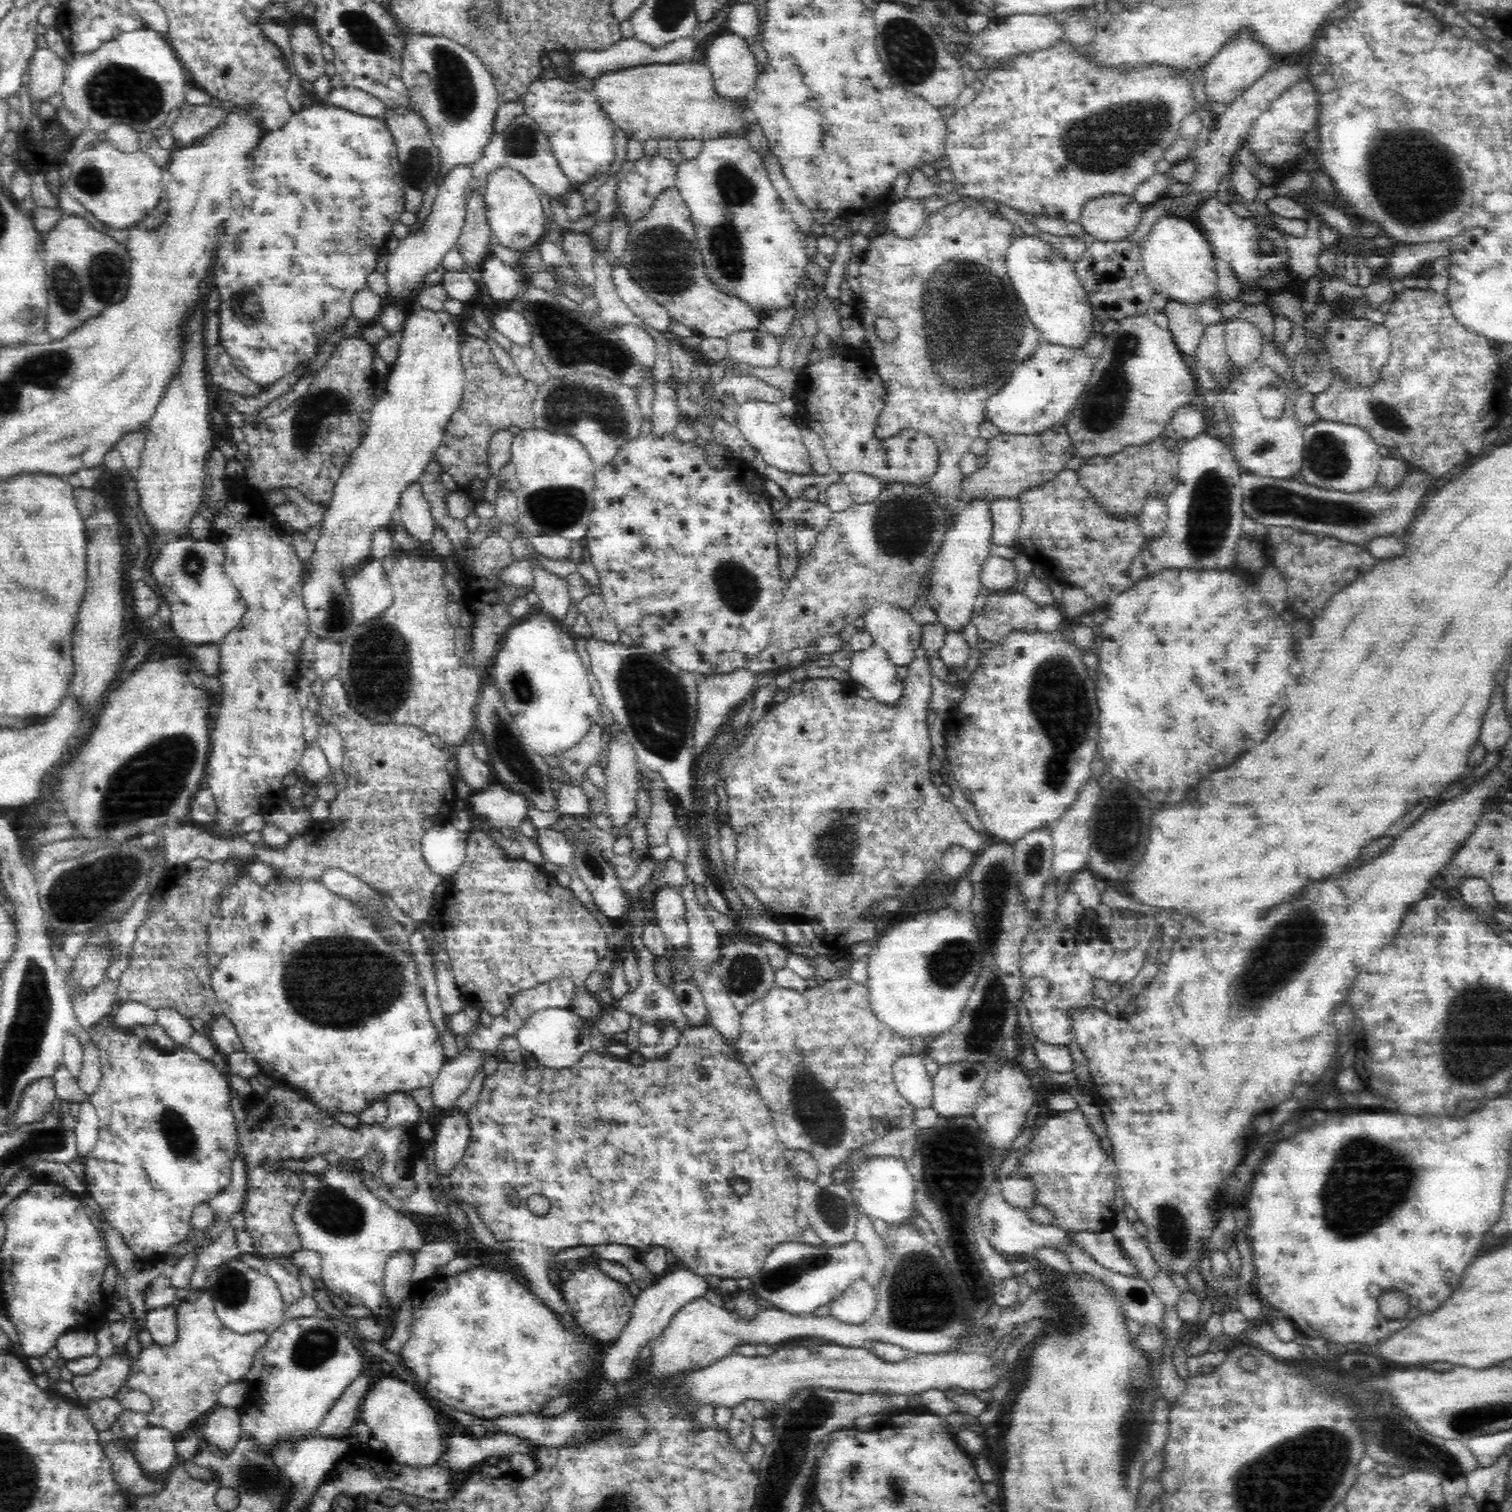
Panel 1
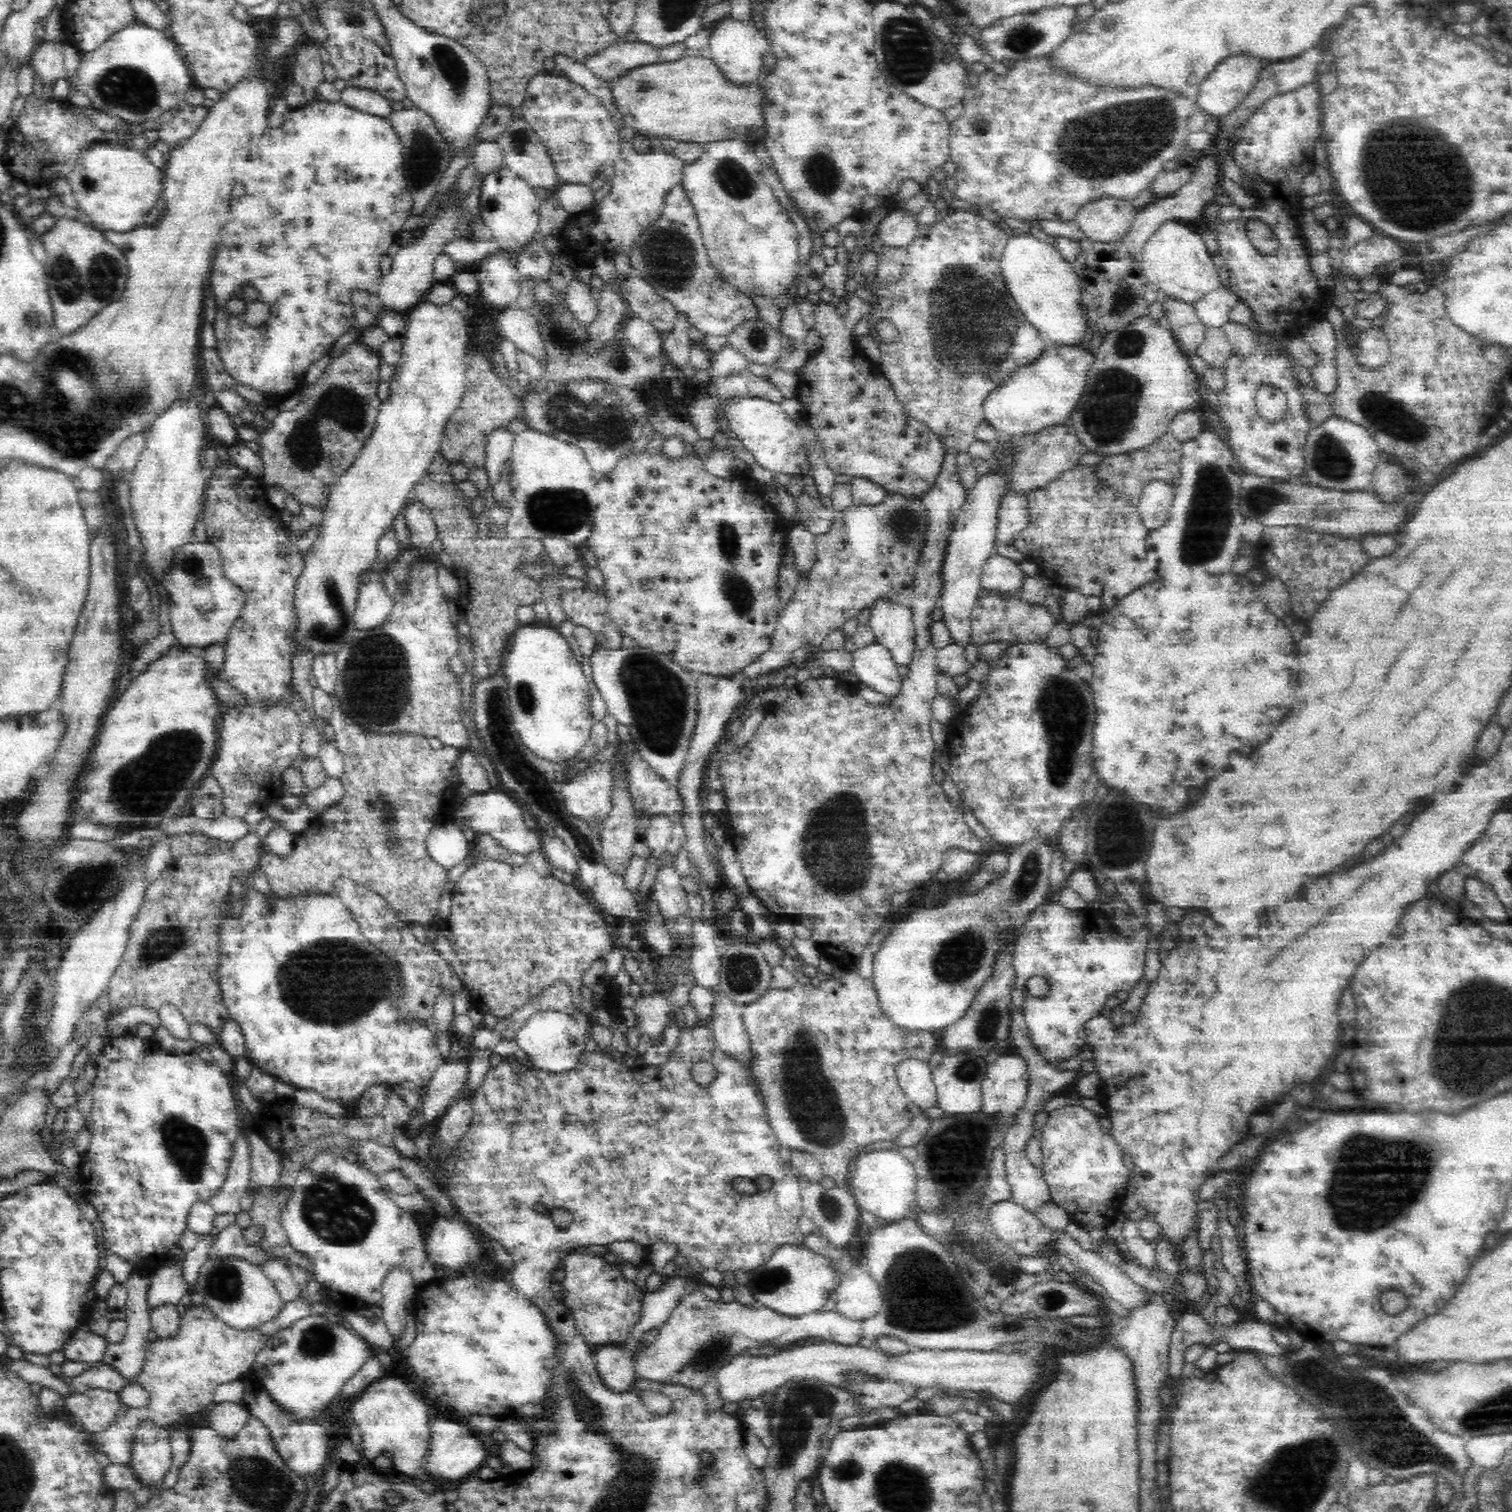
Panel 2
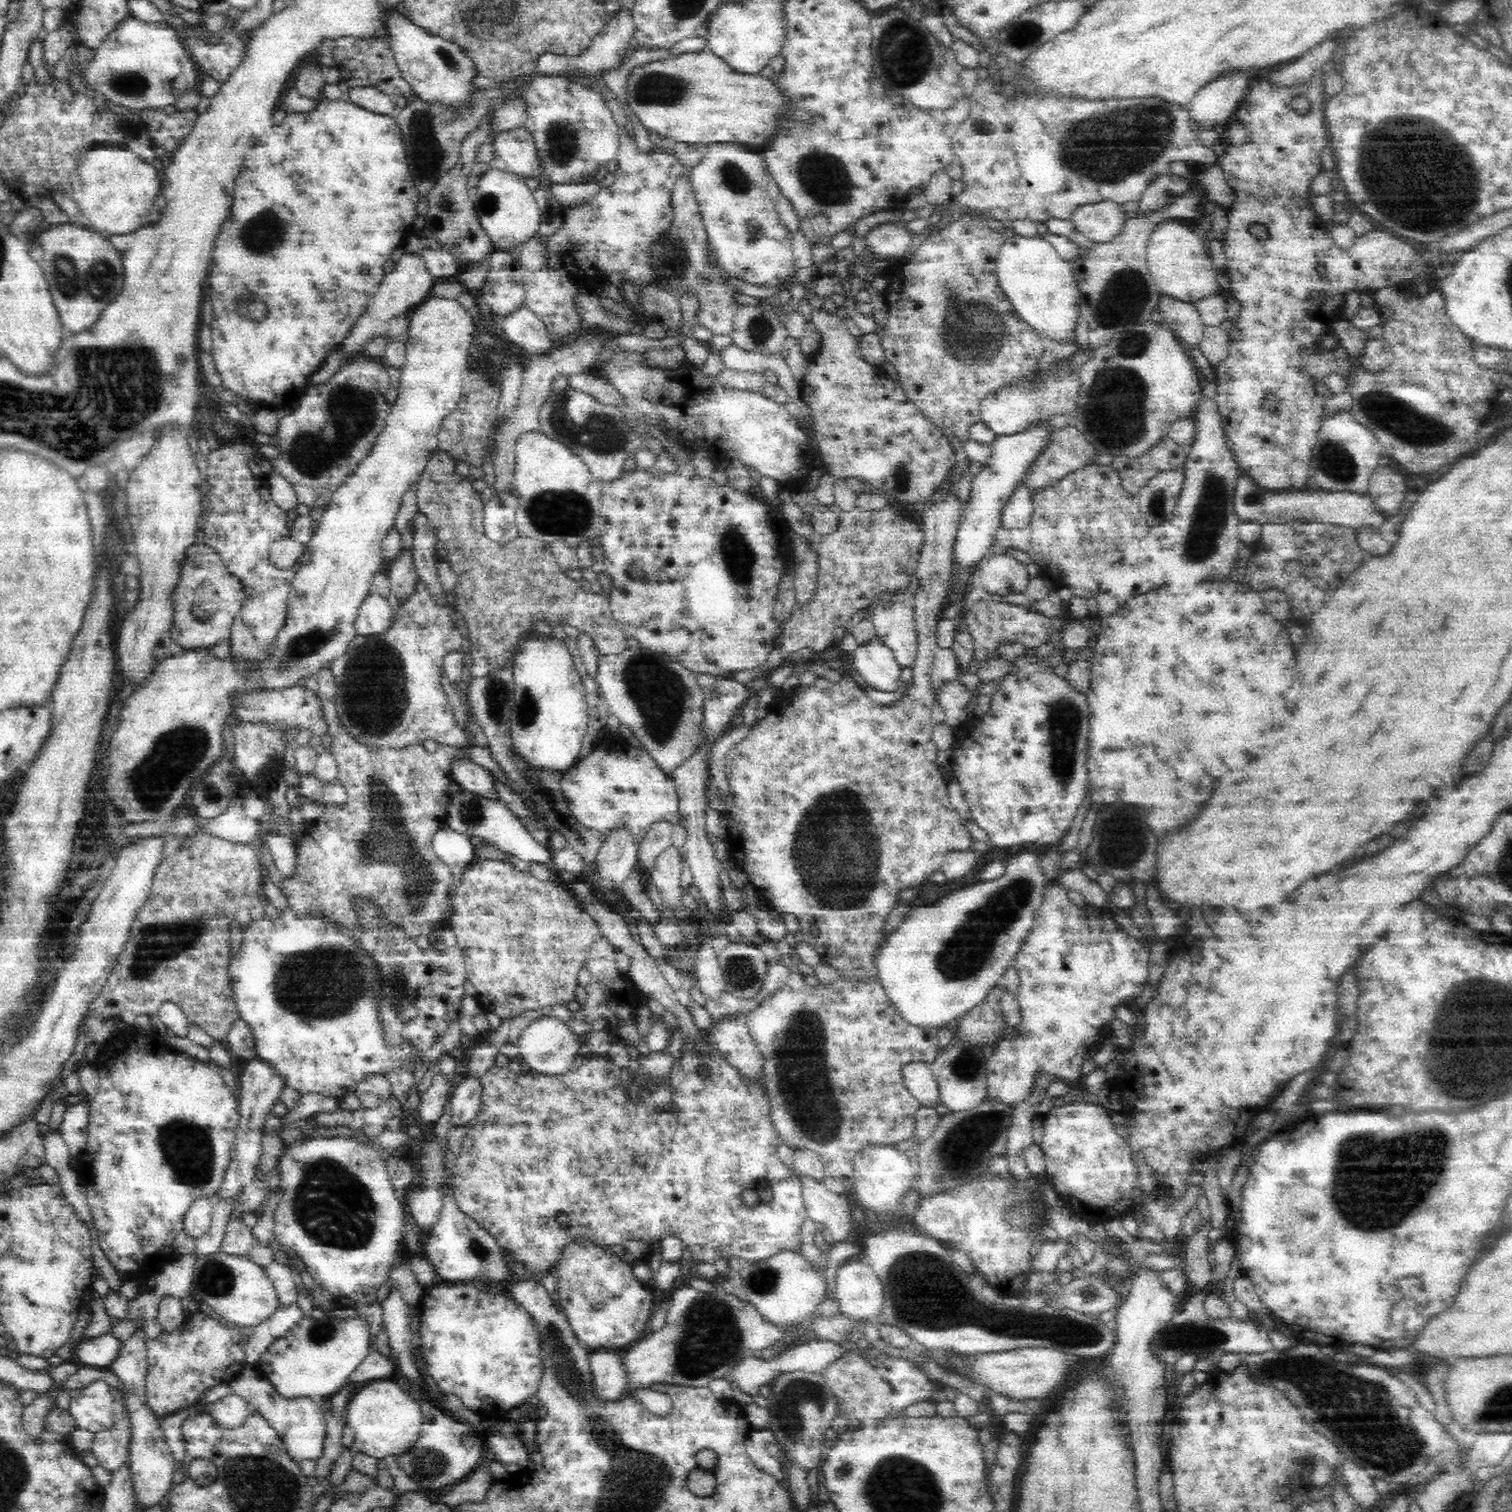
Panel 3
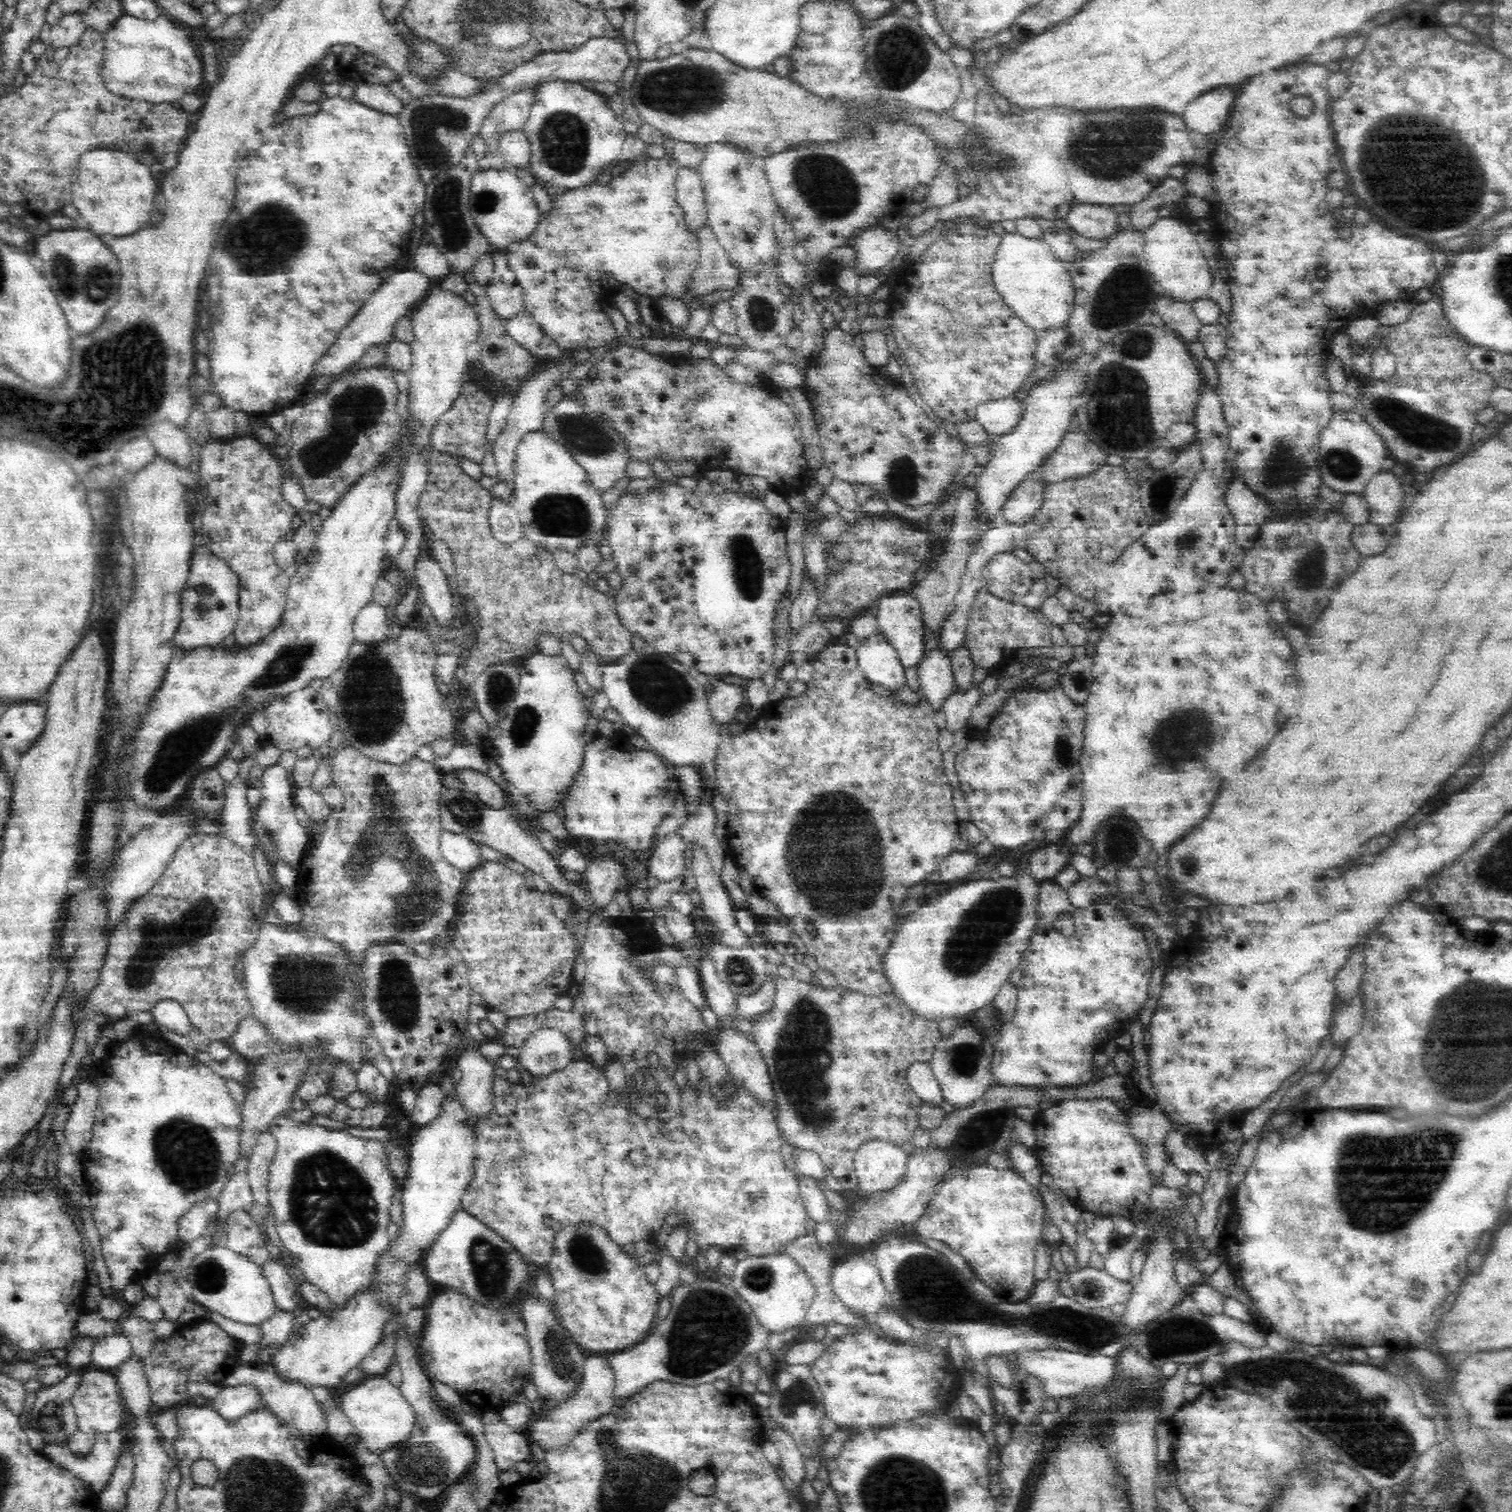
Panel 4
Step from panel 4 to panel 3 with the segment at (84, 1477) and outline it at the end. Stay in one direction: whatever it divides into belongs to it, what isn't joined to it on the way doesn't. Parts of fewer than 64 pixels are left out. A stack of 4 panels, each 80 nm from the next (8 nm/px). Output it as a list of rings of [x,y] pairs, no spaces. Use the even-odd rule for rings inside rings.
[[[128,1417],[123,1418],[112,1430],[94,1433],[94,1443],[84,1465],[89,1472],[95,1467],[114,1471],[128,1459],[131,1429]]]

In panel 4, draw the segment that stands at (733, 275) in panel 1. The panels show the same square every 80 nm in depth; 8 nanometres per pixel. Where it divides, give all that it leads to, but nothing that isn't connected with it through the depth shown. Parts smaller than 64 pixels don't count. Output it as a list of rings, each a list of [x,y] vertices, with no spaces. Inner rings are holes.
[[[712,143],[703,146],[704,156],[699,171],[702,173],[706,185],[706,200],[709,213],[707,221],[714,227],[722,246],[728,251],[729,258],[741,260],[744,268],[760,268],[773,254],[776,244],[775,235],[772,234],[773,225],[771,219],[774,215],[774,199],[770,194],[767,178],[763,166],[765,159],[752,156],[736,145],[730,143]]]

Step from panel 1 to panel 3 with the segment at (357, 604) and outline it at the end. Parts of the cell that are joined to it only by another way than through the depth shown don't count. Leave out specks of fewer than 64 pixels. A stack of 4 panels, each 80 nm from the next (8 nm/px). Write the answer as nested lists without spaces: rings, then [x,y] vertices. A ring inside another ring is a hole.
[[[371,593],[353,621],[355,635],[371,637],[384,634],[392,626],[390,605],[386,599]]]

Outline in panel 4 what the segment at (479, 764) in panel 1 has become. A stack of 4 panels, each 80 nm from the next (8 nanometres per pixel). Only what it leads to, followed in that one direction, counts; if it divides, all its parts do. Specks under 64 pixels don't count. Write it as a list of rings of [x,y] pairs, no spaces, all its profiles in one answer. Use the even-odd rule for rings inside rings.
[[[463,769],[462,778],[465,782],[465,788],[476,799],[480,799],[484,807],[488,807],[491,811],[504,808],[502,789],[484,772],[475,769]]]

